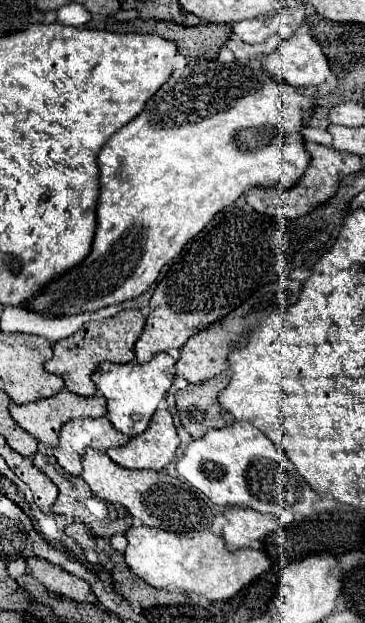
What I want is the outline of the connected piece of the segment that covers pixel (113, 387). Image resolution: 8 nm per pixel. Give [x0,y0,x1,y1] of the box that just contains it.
[91,352,175,436]

